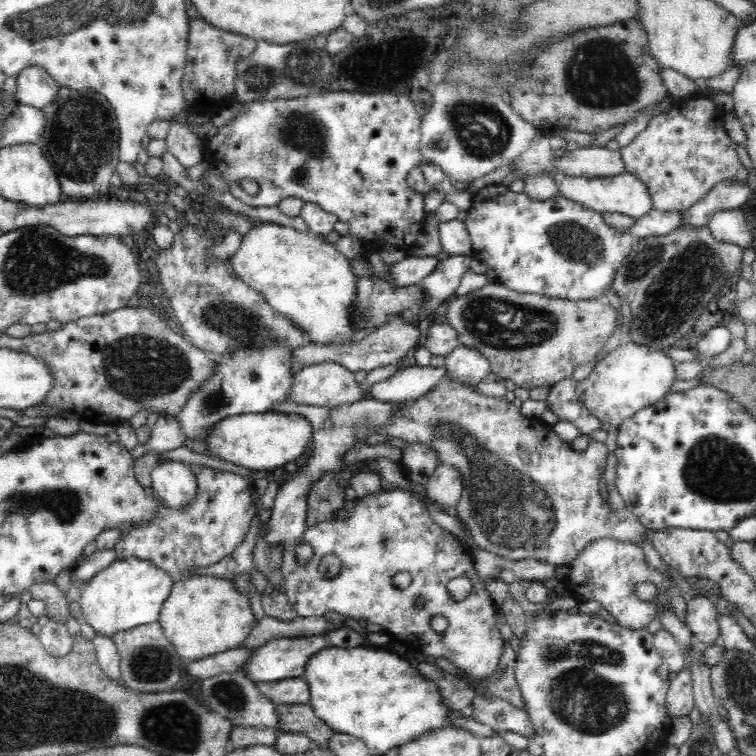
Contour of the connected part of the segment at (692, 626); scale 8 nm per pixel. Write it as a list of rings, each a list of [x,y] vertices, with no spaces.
[[[697,596],[688,602],[685,626],[698,642],[704,643],[706,647],[714,645],[720,635],[720,627],[717,622],[719,616],[717,608],[710,600]]]

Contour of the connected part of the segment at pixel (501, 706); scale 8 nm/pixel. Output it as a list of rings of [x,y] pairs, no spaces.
[[[476,696],[471,701],[471,708],[472,711],[468,714],[471,718],[482,724],[488,724],[496,731],[510,730],[510,732],[525,736],[527,740],[535,735],[529,714],[500,698],[495,697],[490,702],[490,700]]]

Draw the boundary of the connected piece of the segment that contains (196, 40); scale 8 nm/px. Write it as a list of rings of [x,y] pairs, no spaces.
[[[200,16],[189,21],[188,38],[186,40],[185,70],[182,78],[182,97],[186,107],[182,114],[208,116],[209,121],[218,112],[232,105],[236,100],[235,83],[238,78],[237,62],[247,59],[256,48],[253,38],[224,32],[214,27]]]

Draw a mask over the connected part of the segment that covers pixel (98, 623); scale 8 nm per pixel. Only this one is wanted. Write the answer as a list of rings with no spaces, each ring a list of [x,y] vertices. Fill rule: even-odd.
[[[126,558],[115,561],[110,567],[95,574],[94,579],[86,584],[81,595],[81,617],[90,625],[96,635],[112,638],[114,634],[122,633],[138,626],[144,626],[159,620],[160,608],[171,592],[173,581],[168,573],[157,568],[150,562],[138,558]]]

